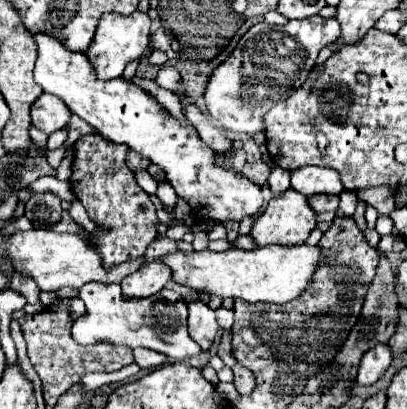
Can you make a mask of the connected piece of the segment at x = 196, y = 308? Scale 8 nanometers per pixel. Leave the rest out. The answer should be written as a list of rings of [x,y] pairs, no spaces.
[[[202,301],[188,303],[188,331],[194,341],[202,345],[204,351],[212,345],[219,330],[214,311]]]

